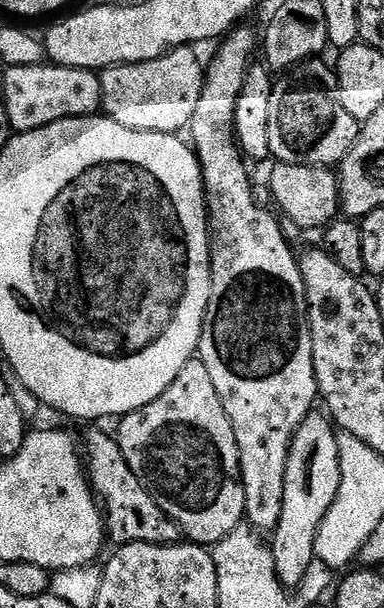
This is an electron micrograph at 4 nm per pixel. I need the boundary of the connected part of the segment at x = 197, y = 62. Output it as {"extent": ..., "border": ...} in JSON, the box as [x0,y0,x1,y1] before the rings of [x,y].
{"extent":[101,47,206,134],"border":[[[193,47],[174,48],[160,58],[152,58],[139,64],[117,64],[101,69],[101,111],[110,119],[132,130],[168,132],[178,134],[189,129],[196,114],[196,102],[200,102],[202,87],[206,81],[204,60]]]}

